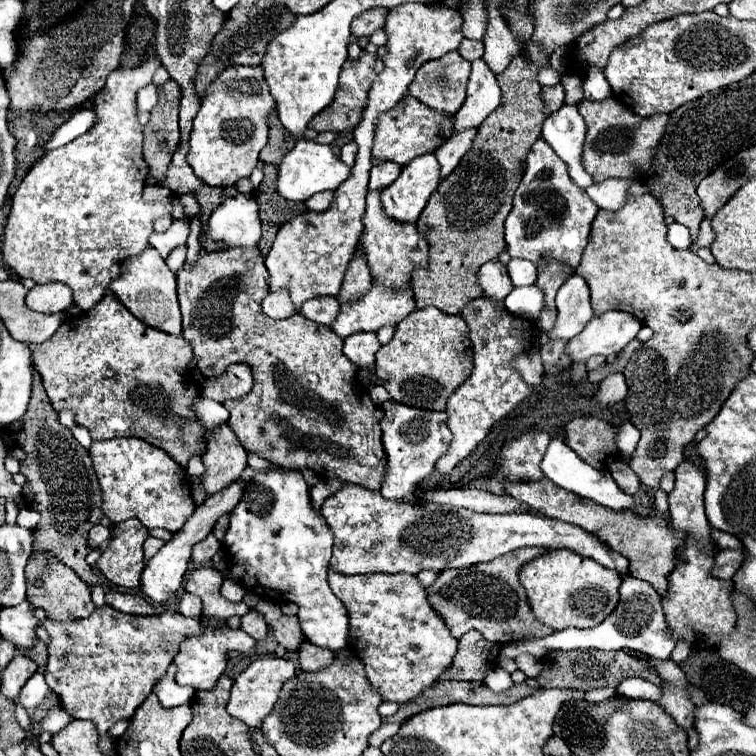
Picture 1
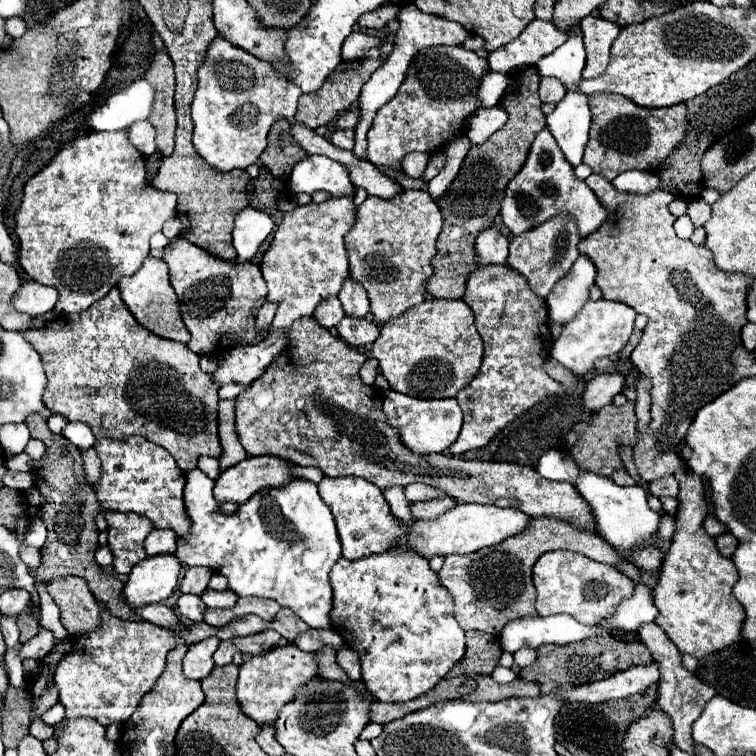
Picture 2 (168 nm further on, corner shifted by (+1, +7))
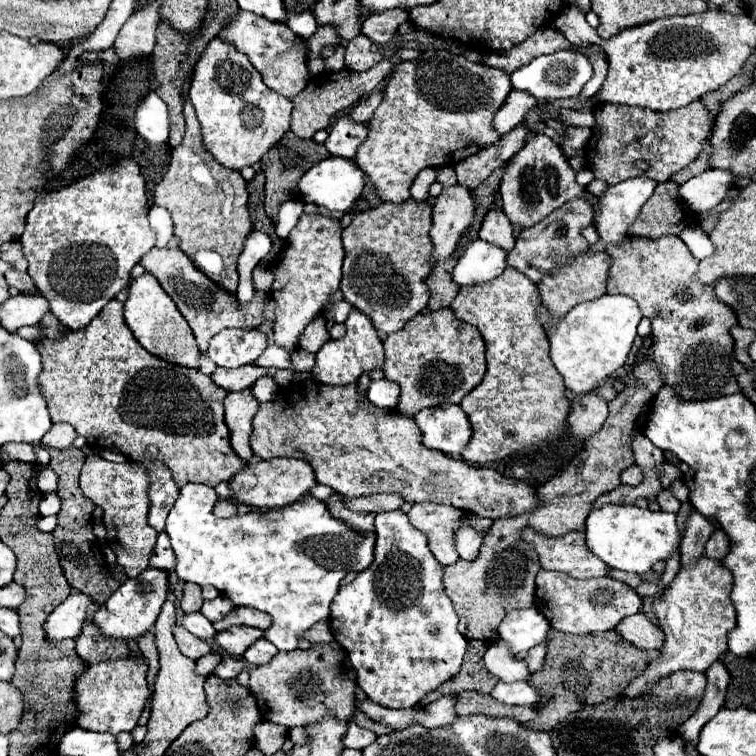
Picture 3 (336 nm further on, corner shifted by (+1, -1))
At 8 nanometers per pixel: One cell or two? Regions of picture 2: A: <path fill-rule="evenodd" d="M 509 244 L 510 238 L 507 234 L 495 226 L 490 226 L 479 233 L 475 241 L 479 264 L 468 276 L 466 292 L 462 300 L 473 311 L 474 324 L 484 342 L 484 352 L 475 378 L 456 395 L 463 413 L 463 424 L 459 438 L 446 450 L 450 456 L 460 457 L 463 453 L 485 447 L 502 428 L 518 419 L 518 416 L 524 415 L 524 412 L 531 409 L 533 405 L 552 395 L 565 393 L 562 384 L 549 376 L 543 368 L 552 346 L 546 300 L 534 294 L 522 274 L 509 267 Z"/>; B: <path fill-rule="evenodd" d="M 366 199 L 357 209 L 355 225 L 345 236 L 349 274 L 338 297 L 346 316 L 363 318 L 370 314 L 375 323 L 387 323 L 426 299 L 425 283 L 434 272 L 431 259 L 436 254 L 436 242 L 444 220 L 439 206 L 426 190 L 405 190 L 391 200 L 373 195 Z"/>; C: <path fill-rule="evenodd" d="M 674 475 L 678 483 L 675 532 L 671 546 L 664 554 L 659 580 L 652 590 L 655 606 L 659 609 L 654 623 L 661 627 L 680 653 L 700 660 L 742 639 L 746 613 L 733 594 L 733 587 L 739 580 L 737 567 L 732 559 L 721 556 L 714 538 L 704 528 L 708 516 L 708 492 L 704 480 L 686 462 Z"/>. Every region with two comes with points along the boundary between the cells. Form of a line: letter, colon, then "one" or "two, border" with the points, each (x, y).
A: two, border (479, 264), (493, 264), (507, 265)
B: two, border (348, 277), (352, 277), (357, 281), (366, 292), (370, 313)
C: one

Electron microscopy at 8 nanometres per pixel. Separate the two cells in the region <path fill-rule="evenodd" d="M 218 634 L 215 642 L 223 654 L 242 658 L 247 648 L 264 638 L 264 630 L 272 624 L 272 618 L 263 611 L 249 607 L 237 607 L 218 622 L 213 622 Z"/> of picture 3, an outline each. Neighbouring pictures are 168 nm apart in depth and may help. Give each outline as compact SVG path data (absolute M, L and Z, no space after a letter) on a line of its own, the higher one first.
M234 606L229 614L212 624L218 633L238 625L252 626L264 631L271 626L272 618L265 612L254 608Z
M238 625L219 632L215 642L222 648L223 654L242 658L247 648L264 638L264 631L252 626Z

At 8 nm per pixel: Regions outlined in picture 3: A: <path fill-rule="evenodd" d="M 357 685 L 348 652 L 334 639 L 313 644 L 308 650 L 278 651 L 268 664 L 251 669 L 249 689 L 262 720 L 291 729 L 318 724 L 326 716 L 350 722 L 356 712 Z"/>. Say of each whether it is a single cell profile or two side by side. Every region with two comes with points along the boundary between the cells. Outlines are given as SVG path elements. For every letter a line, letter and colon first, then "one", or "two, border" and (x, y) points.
A: one

